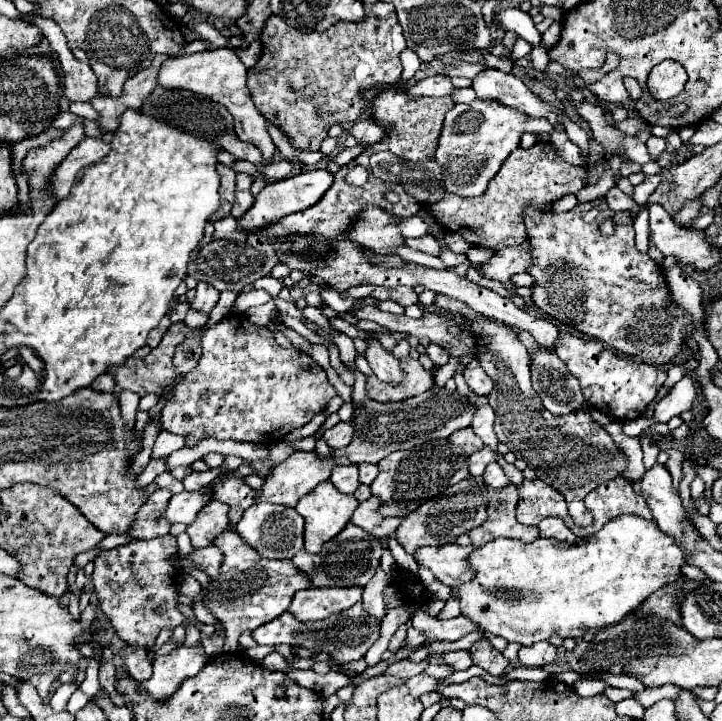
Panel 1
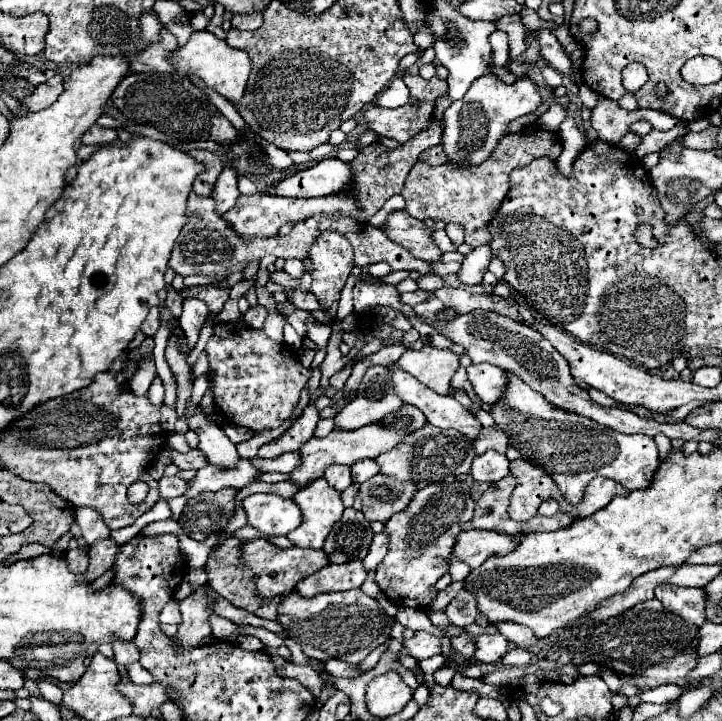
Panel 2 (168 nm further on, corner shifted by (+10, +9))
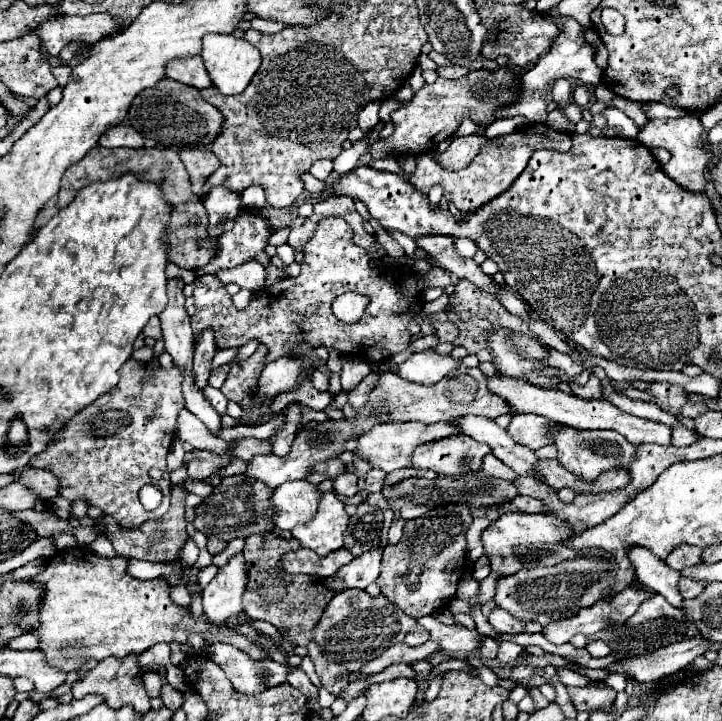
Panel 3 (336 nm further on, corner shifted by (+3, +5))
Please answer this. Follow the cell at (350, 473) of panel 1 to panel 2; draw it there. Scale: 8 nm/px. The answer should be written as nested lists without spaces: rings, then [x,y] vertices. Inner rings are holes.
[[[340,464],[328,466],[326,472],[324,472],[324,478],[326,478],[326,482],[328,482],[332,488],[336,488],[338,492],[346,490],[346,488],[352,484],[350,468],[348,468],[348,466],[340,466]]]

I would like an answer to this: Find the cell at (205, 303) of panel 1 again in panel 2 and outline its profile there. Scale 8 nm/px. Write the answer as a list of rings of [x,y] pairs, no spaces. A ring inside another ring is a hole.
[[[196,298],[184,300],[184,312],[178,318],[178,324],[184,330],[184,336],[186,336],[190,350],[196,346],[200,330],[202,330],[206,320],[208,320],[208,308],[202,300],[196,300]]]

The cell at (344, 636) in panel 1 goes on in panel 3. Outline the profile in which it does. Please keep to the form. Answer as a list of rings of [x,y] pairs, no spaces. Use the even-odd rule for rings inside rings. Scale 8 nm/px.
[[[343,590],[325,606],[321,620],[313,628],[313,642],[321,648],[327,660],[343,664],[349,672],[359,672],[367,662],[381,656],[393,644],[403,642],[405,634],[417,624],[415,618],[383,596],[371,598],[365,590]]]

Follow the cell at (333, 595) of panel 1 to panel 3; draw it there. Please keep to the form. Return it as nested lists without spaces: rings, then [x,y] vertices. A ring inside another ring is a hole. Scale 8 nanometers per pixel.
[[[375,548],[371,552],[365,552],[363,556],[353,558],[349,564],[339,568],[339,572],[333,576],[335,580],[341,580],[345,588],[359,588],[365,590],[369,584],[373,584],[381,572],[381,550]]]

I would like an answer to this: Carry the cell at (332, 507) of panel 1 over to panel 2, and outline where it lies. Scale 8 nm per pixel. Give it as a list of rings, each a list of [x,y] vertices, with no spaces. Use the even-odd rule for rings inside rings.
[[[318,478],[302,488],[294,500],[302,508],[304,522],[296,530],[288,532],[288,540],[300,548],[322,548],[344,510],[340,492],[328,486],[324,478]]]

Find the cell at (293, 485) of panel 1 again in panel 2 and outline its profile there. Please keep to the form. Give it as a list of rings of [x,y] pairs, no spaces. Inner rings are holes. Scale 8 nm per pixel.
[[[368,424],[364,428],[348,430],[348,432],[332,430],[326,438],[310,438],[300,448],[302,464],[290,474],[290,480],[300,484],[300,486],[306,486],[308,482],[320,478],[324,474],[324,470],[332,464],[352,466],[356,460],[366,460],[366,458],[374,460],[376,456],[380,456],[380,454],[392,450],[396,444],[400,444],[408,434],[412,434],[412,430],[394,430],[394,428],[388,428],[388,426],[382,426],[382,424]]]

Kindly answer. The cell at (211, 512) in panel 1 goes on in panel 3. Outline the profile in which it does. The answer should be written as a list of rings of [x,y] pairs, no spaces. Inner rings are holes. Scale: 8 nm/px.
[[[241,476],[223,478],[217,486],[213,486],[213,492],[205,498],[209,502],[195,506],[193,526],[201,530],[207,538],[217,538],[221,542],[231,542],[233,538],[247,538],[251,534],[269,532],[273,528],[269,504],[271,492],[273,490],[269,490],[265,484],[259,484],[257,480],[243,480]]]

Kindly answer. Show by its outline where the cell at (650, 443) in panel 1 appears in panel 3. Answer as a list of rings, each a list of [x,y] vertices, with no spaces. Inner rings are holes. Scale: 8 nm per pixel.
[[[495,328],[495,332],[489,334],[487,344],[489,344],[489,352],[493,354],[491,364],[503,376],[511,376],[511,378],[517,378],[517,380],[523,380],[523,382],[529,382],[533,386],[547,388],[547,390],[557,390],[563,384],[563,380],[559,376],[543,376],[541,374],[545,368],[549,368],[545,364],[545,360],[551,356],[551,348],[547,348],[547,346],[543,348],[543,344],[529,338],[525,332],[511,332],[509,328]]]

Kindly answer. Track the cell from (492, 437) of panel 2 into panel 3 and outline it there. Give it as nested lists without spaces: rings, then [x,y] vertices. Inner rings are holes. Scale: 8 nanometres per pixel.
[[[517,414],[517,416],[513,416],[513,420],[507,428],[507,434],[521,446],[525,446],[529,450],[537,450],[537,448],[551,444],[551,440],[545,436],[545,432],[551,426],[561,426],[561,424],[551,422],[537,414]]]

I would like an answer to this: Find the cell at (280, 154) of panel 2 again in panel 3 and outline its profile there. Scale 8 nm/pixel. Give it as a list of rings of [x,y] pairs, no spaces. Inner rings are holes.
[[[305,172],[305,174],[301,176],[301,182],[303,182],[305,190],[309,190],[309,192],[319,192],[319,194],[323,194],[323,192],[325,192],[325,184],[323,184],[321,180],[313,178],[309,172]]]

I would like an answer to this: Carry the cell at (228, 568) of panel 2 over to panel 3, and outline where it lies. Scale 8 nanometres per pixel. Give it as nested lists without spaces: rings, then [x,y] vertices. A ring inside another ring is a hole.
[[[271,532],[247,536],[243,556],[245,556],[249,580],[247,580],[247,590],[245,590],[247,594],[243,594],[243,610],[249,618],[271,622],[283,636],[287,636],[285,640],[289,640],[297,646],[309,648],[309,656],[321,678],[321,686],[325,686],[335,698],[341,698],[341,692],[349,684],[349,678],[347,678],[349,672],[347,672],[347,668],[341,668],[341,664],[325,660],[323,652],[319,652],[319,646],[311,640],[311,628],[319,622],[319,616],[321,616],[327,600],[345,588],[339,588],[339,584],[335,584],[335,580],[331,580],[331,578],[323,580],[323,578],[315,578],[315,576],[287,576],[285,572],[279,572],[279,556],[283,552],[295,550],[299,546],[301,544],[295,538],[283,540]]]

